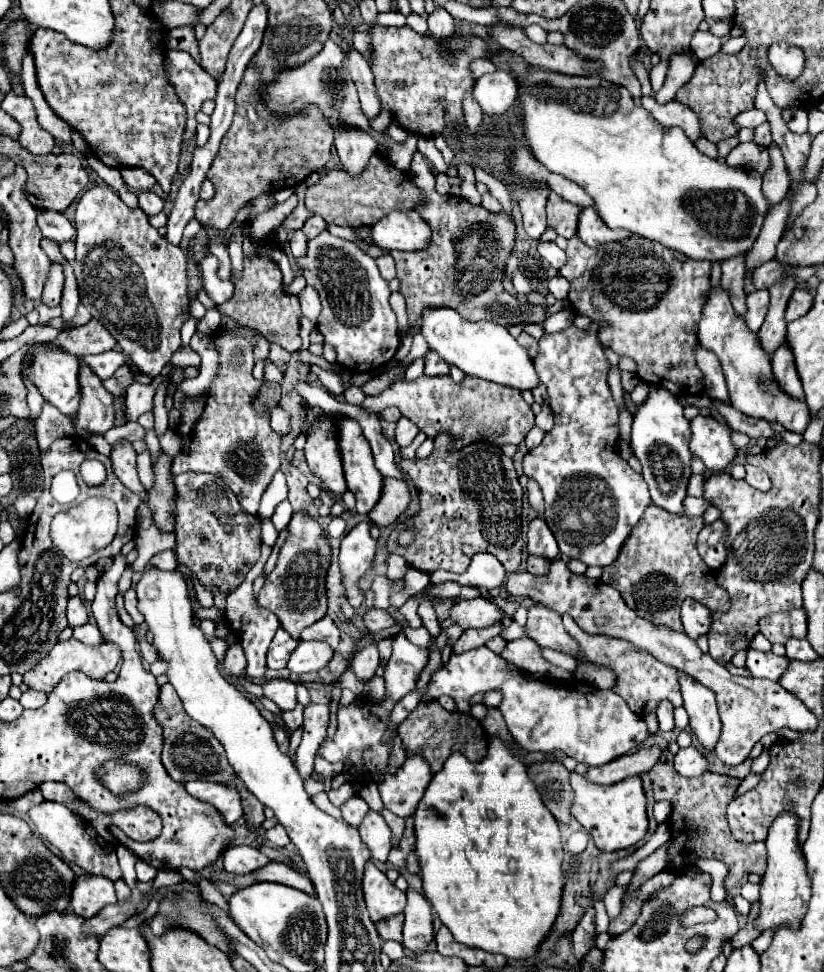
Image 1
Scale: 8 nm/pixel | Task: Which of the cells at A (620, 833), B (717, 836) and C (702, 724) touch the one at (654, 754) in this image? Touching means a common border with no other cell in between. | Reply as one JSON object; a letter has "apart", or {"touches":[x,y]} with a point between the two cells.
{"A":{"touches":[609,783]},"B":{"touches":[657,762]},"C":"apart"}

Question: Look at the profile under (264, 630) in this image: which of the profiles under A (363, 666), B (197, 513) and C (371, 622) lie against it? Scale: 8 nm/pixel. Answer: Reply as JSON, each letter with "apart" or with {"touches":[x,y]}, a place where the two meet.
{"A":"apart","B":{"touches":[248,571]},"C":"apart"}

